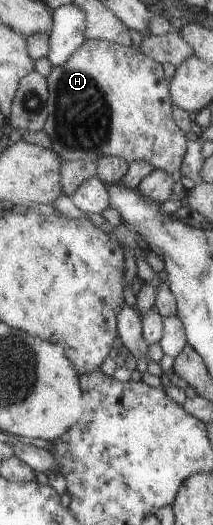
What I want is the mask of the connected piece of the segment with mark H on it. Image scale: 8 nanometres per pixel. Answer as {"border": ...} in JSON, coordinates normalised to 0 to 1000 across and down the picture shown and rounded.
{"border":[[[404,76],[282,128],[239,131],[230,160],[230,223],[207,242],[244,269],[244,286],[291,303],[441,309],[479,297],[563,299],[620,310],[685,303],[723,324],[761,322],[836,343],[864,284],[883,276],[864,253],[808,223],[808,196],[761,124],[676,105],[624,86],[577,88],[507,76]]]}

